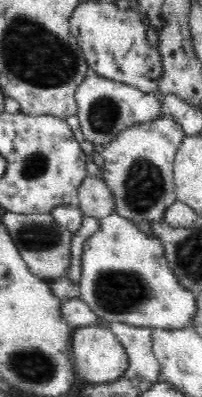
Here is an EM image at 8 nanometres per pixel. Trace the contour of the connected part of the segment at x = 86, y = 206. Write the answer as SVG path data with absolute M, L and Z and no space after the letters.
M86 176L77 191L79 207L84 216L102 219L115 211L115 201L101 177Z

